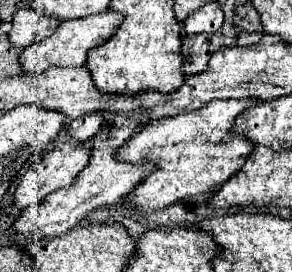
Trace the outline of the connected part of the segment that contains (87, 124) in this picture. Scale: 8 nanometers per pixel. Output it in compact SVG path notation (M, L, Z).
M85 114L85 116L69 122L67 132L77 142L89 142L99 132L101 122L103 122L103 116L101 114Z

